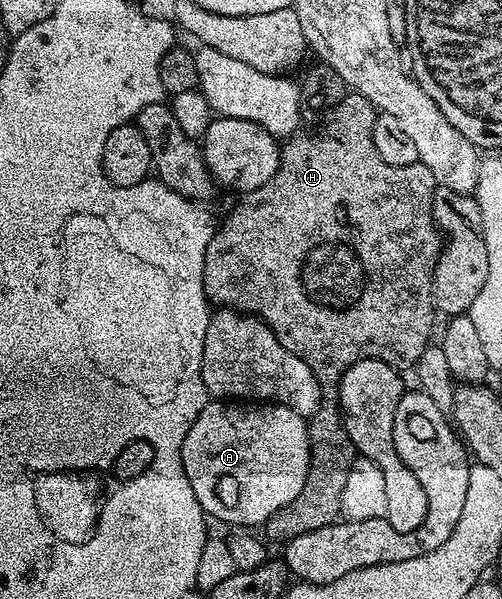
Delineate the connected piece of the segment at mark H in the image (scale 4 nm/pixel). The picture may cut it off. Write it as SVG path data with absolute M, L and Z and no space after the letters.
M349 91L342 98L342 102L338 102L330 113L333 120L328 124L328 136L293 135L281 147L278 170L274 170L274 178L270 178L270 182L266 182L258 190L243 193L237 199L240 201L233 206L232 213L225 218L224 225L221 223L210 238L210 246L206 246L204 293L208 296L209 305L235 308L237 312L260 317L266 326L270 326L270 330L278 338L278 342L282 342L282 346L286 346L286 350L290 350L290 354L302 358L302 362L306 362L306 366L310 366L314 378L318 378L320 383L320 409L308 420L310 462L308 463L306 482L302 486L298 498L294 498L294 502L282 506L282 510L274 510L274 514L270 514L270 518L262 526L263 535L269 541L287 542L298 538L298 534L310 534L310 530L322 530L322 526L330 526L341 519L342 490L346 487L346 478L350 475L350 466L356 461L358 455L340 417L340 379L344 377L344 371L350 366L354 366L354 362L359 360L381 360L393 366L401 366L400 364L414 366L418 362L422 350L427 348L433 339L434 305L432 291L434 290L434 270L442 251L442 233L436 227L436 219L432 217L432 199L438 185L434 174L424 164L417 162L410 166L390 166L390 162L385 162L382 154L378 154L378 150L374 150L374 122L377 115L377 108L367 98L357 92Z

